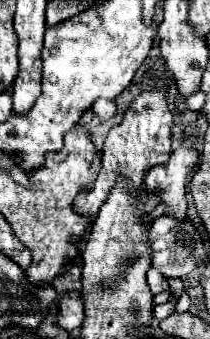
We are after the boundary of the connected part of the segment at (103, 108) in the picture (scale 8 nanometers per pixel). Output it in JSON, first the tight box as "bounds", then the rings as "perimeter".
{"bounds":[93,100,117,120],"perimeter":[[[97,100],[95,104],[93,104],[93,112],[101,118],[101,120],[109,120],[109,118],[113,118],[115,116],[115,112],[117,112],[117,108],[115,108],[115,104],[111,102],[111,100]]]}

